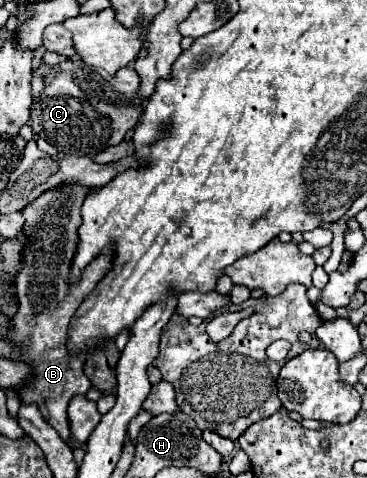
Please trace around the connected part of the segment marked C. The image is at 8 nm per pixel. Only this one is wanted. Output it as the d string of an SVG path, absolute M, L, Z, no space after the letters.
M78 57L70 59L46 77L46 89L40 95L40 103L36 101L32 105L32 129L66 155L94 157L122 143L124 135L136 127L142 115L138 89L140 77L132 67L122 67L116 75L110 75L104 69L84 65Z

